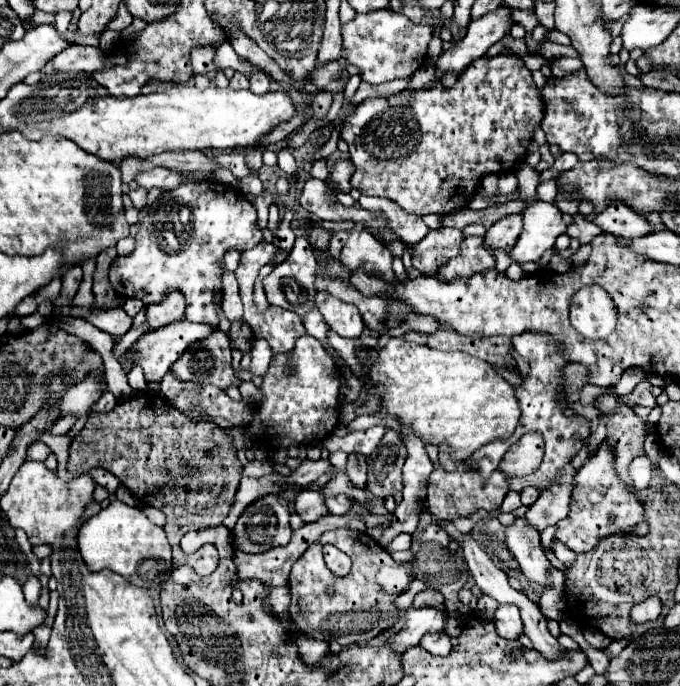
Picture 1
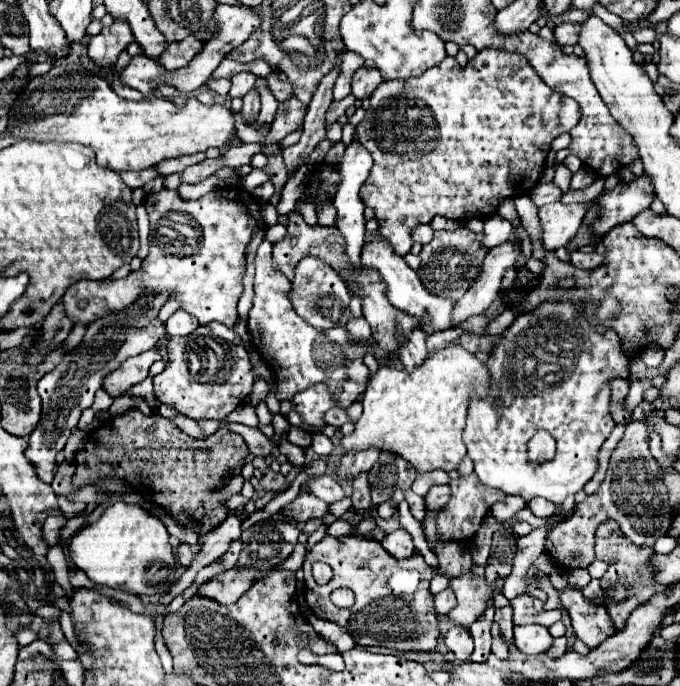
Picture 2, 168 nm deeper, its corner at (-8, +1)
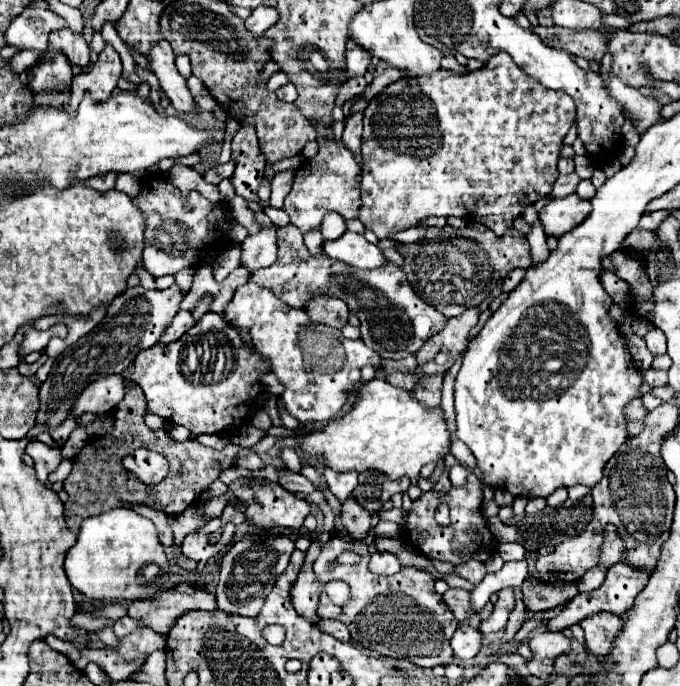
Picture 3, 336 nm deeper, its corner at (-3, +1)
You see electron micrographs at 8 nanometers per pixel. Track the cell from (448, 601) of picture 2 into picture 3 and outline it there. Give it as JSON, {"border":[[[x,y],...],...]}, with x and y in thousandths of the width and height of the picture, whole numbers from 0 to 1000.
{"border":[[[660,857],[651,866],[654,880],[660,883],[660,889],[666,889],[666,895],[681,907],[690,904],[690,898],[696,898],[696,883],[693,883],[693,863],[678,860],[678,857]]]}

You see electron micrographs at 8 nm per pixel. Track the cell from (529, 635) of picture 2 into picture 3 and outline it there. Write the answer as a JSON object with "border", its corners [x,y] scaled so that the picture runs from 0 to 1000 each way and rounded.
{"border":[[[787,921],[778,933],[778,945],[784,948],[784,956],[790,962],[796,959],[807,959],[816,962],[825,953],[837,953],[840,950],[840,936],[834,927],[822,924],[822,921]]]}

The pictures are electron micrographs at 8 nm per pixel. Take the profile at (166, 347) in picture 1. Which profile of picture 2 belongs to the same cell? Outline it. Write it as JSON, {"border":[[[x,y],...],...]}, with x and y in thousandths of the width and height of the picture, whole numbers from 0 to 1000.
{"border":[[[224,504],[221,510],[215,510],[215,513],[203,516],[203,519],[194,519],[194,522],[188,522],[188,525],[182,525],[182,528],[176,531],[176,536],[171,536],[168,542],[162,542],[162,545],[156,548],[153,566],[159,569],[159,574],[176,577],[176,574],[185,571],[191,563],[209,557],[209,554],[218,548],[221,534],[224,534],[229,525],[238,525],[235,504]]]}

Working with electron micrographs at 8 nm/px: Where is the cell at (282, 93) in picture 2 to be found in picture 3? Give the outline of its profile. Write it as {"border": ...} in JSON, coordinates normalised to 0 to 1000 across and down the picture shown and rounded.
{"border":[[[428,120],[419,122],[416,128],[410,128],[404,137],[407,137],[407,143],[416,146],[416,149],[434,149],[434,146],[437,146],[437,131],[434,131],[434,125],[431,125]]]}

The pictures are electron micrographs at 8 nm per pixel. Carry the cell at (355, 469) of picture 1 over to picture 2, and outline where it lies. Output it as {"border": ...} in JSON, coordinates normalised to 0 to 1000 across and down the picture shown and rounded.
{"border":[[[529,688],[518,700],[518,741],[526,746],[535,746],[544,741],[544,708],[541,708],[541,691]]]}

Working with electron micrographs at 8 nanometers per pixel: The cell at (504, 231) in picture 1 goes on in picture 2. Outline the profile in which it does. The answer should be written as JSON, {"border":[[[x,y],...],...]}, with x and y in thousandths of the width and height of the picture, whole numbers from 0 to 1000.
{"border":[[[744,350],[735,359],[726,359],[715,367],[703,402],[694,408],[685,429],[674,437],[668,449],[668,469],[679,469],[691,458],[709,458],[729,434],[735,423],[738,402],[747,391],[765,376],[765,356]]]}

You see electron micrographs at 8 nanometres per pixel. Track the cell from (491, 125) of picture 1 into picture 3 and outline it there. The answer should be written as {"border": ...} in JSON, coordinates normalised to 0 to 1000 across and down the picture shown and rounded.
{"border":[[[737,76],[719,85],[719,90],[699,105],[684,105],[684,108],[669,108],[660,102],[643,102],[637,108],[625,111],[610,111],[610,114],[593,114],[575,125],[569,125],[560,137],[554,137],[540,160],[537,160],[537,190],[534,190],[534,239],[531,239],[531,292],[534,303],[528,309],[528,321],[534,329],[546,338],[551,338],[554,347],[569,347],[581,335],[599,335],[604,329],[613,329],[619,321],[631,315],[675,315],[690,324],[704,324],[725,335],[731,344],[743,344],[754,332],[754,321],[763,318],[772,306],[772,300],[787,297],[796,289],[810,286],[813,268],[822,257],[819,251],[819,236],[825,230],[825,216],[828,216],[828,201],[834,198],[840,181],[846,175],[846,149],[831,137],[831,134],[816,134],[801,125],[796,125],[787,114],[775,111],[757,90],[749,85],[749,79]]]}

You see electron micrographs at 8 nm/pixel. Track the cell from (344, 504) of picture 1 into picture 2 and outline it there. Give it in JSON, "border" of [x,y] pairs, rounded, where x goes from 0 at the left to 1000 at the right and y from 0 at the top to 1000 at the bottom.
{"border":[[[471,694],[471,697],[459,697],[453,703],[456,717],[462,717],[462,723],[468,723],[471,729],[488,735],[506,726],[506,714],[503,708],[488,697],[488,694]]]}

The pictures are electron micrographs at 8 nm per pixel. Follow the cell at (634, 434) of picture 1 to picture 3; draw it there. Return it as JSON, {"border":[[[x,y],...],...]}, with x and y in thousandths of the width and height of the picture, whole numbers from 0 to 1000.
{"border":[[[901,767],[890,770],[890,790],[884,799],[884,822],[887,828],[896,828],[901,822],[907,822],[916,810],[916,790],[907,778],[907,773],[901,773]]]}

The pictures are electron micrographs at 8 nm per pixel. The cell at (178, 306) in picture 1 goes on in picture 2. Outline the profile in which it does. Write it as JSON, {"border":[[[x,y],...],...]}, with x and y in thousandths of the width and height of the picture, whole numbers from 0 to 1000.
{"border":[[[259,452],[247,466],[244,466],[244,484],[250,490],[274,490],[291,478],[291,466],[282,458],[274,458],[271,452]]]}

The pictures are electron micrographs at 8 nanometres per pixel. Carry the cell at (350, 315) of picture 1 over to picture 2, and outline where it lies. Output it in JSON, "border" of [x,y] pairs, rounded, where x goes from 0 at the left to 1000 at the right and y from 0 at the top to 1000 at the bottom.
{"border":[[[524,204],[509,216],[509,224],[503,236],[497,239],[497,254],[500,254],[500,268],[494,274],[494,283],[488,289],[497,315],[494,315],[494,332],[509,344],[509,370],[513,383],[518,386],[521,397],[528,398],[532,394],[529,372],[532,359],[535,359],[535,294],[529,292],[529,271],[541,259],[541,251],[547,245],[547,230],[544,222],[529,213]]]}

